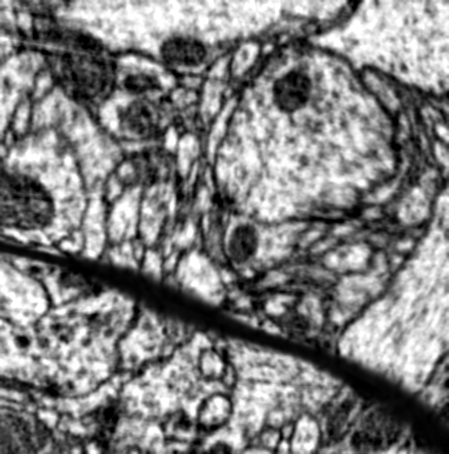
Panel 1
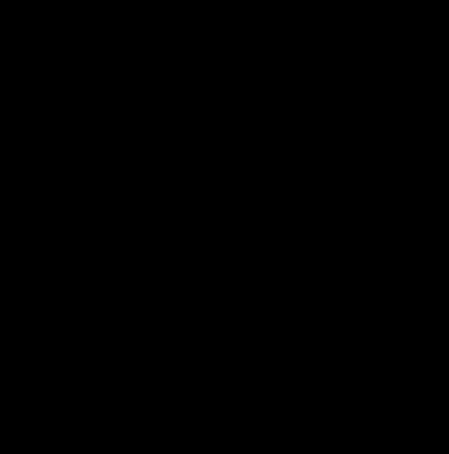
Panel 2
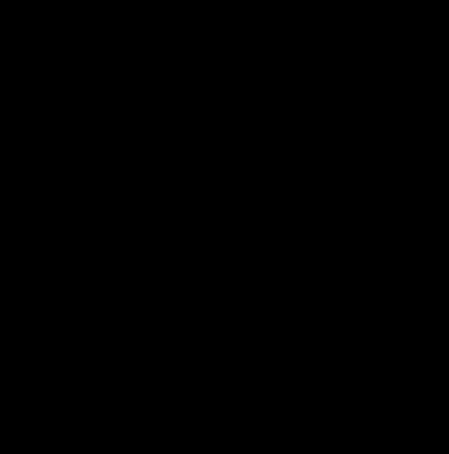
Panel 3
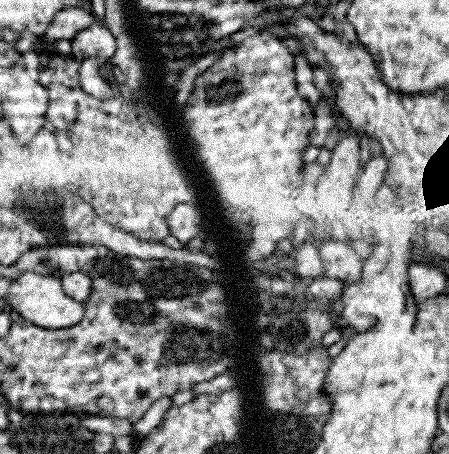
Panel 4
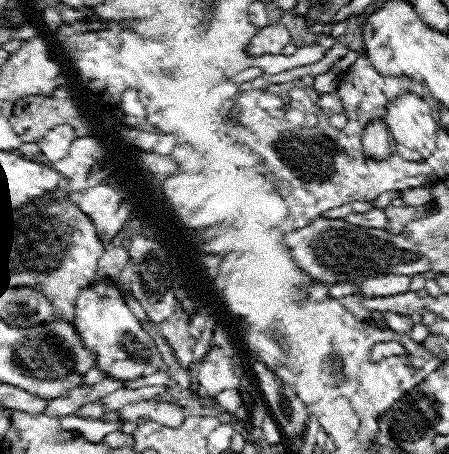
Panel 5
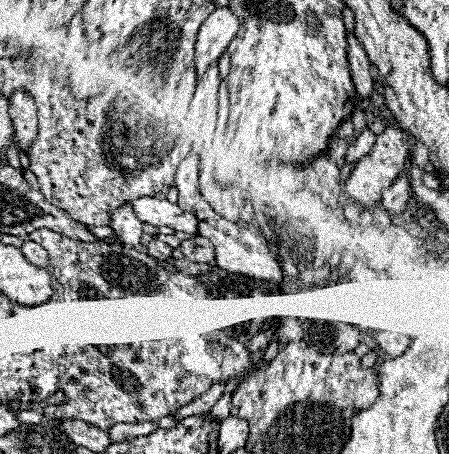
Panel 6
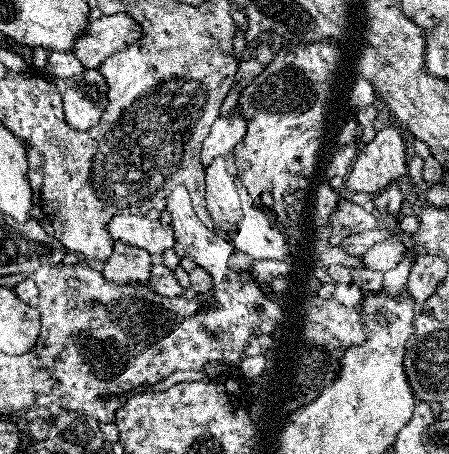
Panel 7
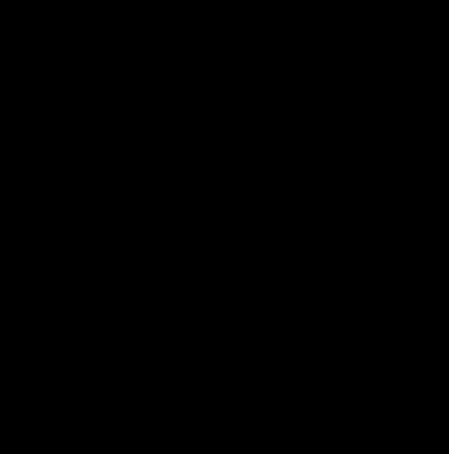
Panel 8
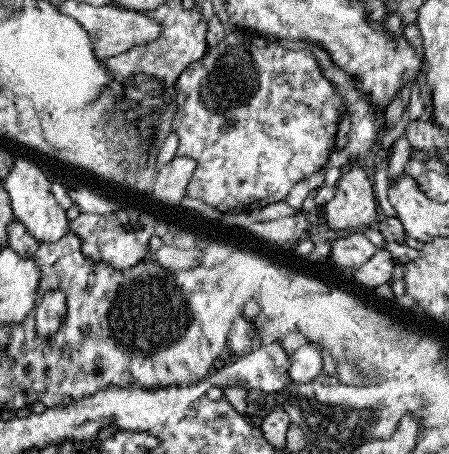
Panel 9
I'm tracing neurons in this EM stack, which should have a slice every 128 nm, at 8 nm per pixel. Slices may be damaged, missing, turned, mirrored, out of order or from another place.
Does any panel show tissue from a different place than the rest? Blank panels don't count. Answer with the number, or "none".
5

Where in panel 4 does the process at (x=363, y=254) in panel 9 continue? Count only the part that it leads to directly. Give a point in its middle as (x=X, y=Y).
(x=370, y=179)

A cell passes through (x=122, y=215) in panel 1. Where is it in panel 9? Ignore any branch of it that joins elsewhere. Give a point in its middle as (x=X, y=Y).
(x=123, y=236)

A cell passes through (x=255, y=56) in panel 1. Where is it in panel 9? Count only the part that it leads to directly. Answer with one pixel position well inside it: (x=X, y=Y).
(x=168, y=191)

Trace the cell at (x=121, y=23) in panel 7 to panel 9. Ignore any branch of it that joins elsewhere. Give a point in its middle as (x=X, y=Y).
(x=116, y=29)

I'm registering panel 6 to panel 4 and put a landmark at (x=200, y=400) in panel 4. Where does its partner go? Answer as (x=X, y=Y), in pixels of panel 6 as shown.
(x=157, y=433)

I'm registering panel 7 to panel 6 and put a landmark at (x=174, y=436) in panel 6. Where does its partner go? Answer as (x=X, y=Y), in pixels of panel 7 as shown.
(x=200, y=384)

